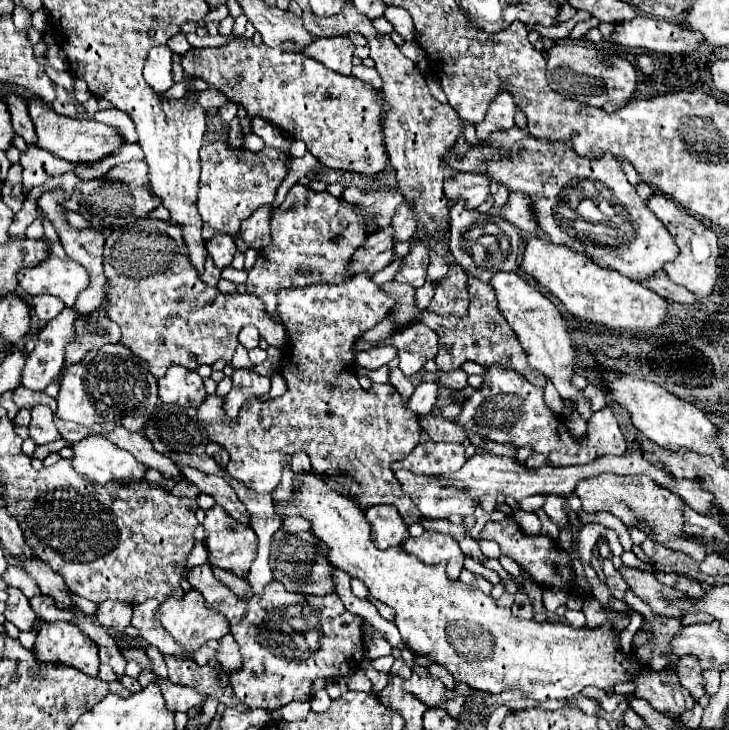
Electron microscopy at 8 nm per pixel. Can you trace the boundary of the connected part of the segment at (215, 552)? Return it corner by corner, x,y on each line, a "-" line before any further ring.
214,505
210,511
206,511
206,519
202,525
206,531
204,545
208,549
210,565
232,571
238,577
246,577
252,561
256,559
256,545
258,545
258,539
256,539
256,533
252,531
252,527
234,521
220,505

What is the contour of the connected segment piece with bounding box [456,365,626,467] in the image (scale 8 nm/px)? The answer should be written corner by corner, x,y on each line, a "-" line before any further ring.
504,365
486,367
482,387
462,403
462,413
458,415
456,423
466,431
474,431
496,443
512,443
518,449
530,445
532,453
542,453
554,467
590,463
600,455
624,455
626,451
626,439
610,407
604,407
591,416
585,437
578,442
569,435
569,429
561,418
544,403
542,389
528,383
518,371

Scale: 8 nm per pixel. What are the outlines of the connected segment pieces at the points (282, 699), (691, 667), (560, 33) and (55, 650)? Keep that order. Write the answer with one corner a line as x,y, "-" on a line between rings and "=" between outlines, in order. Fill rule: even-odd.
210,565
190,569
186,579
190,587
204,597
206,607
216,613
222,613
230,623
230,633
238,641
242,653
242,667
230,673
230,685
234,689
234,695
250,709
260,707
260,709
274,711
290,701
308,701
312,683
316,679
352,675
360,667
360,661
364,659
364,643
362,643
364,621
362,617
346,611
336,593
328,593
326,597
300,597
298,593
290,593
282,589
280,581
272,581
266,585
262,595
240,597
212,575
-
310,635
316,637
320,635
320,641
318,639
310,641
308,639
=
682,657
678,659
670,669
678,673
678,679
682,681
682,687
690,691
690,695
698,701
704,695
704,685
702,685
702,669
698,659
694,657
=
578,11
570,21
562,23
562,25
550,25
550,27
536,25
536,27
530,27
530,29
536,29
542,37
548,37
548,39
552,39
552,41
564,41
564,39
570,35
572,27
574,27
578,21
584,21
584,19
590,19
590,15
586,15
584,11
=
40,623
34,653
38,663
60,663
88,677
98,675
98,647
74,623

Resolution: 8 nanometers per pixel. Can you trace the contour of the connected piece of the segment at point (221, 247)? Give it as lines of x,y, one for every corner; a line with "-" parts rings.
230,235
212,237
210,241
206,241
206,251
212,257
214,265
218,269
224,269
224,267
228,267
232,263
232,255
236,253
234,237
230,237

